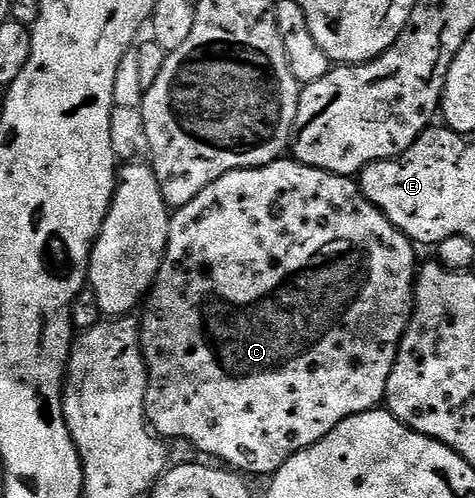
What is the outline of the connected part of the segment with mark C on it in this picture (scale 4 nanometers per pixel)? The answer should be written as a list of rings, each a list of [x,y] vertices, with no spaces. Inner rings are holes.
[[[283,158],[274,160],[272,163],[259,168],[245,168],[239,172],[229,172],[221,176],[216,182],[212,182],[197,198],[192,202],[188,202],[188,206],[177,209],[171,215],[166,259],[163,260],[162,268],[158,271],[158,278],[148,293],[148,299],[145,301],[146,317],[140,320],[142,355],[146,357],[146,375],[148,377],[146,385],[146,419],[151,429],[167,441],[187,440],[192,447],[199,448],[204,455],[215,456],[218,459],[215,461],[221,462],[227,469],[237,470],[239,473],[249,474],[251,477],[254,475],[269,478],[280,470],[280,466],[284,462],[288,462],[288,458],[292,458],[292,454],[320,442],[333,428],[340,426],[340,422],[344,422],[349,416],[375,411],[386,399],[388,378],[392,374],[394,363],[398,361],[398,345],[402,342],[402,335],[406,333],[406,328],[410,324],[410,318],[414,310],[414,285],[416,283],[414,251],[416,251],[416,248],[412,241],[399,228],[392,226],[392,222],[388,222],[388,218],[380,209],[372,206],[372,202],[368,202],[368,198],[361,190],[359,181],[349,176],[337,176],[331,172],[301,164],[299,160]]]

